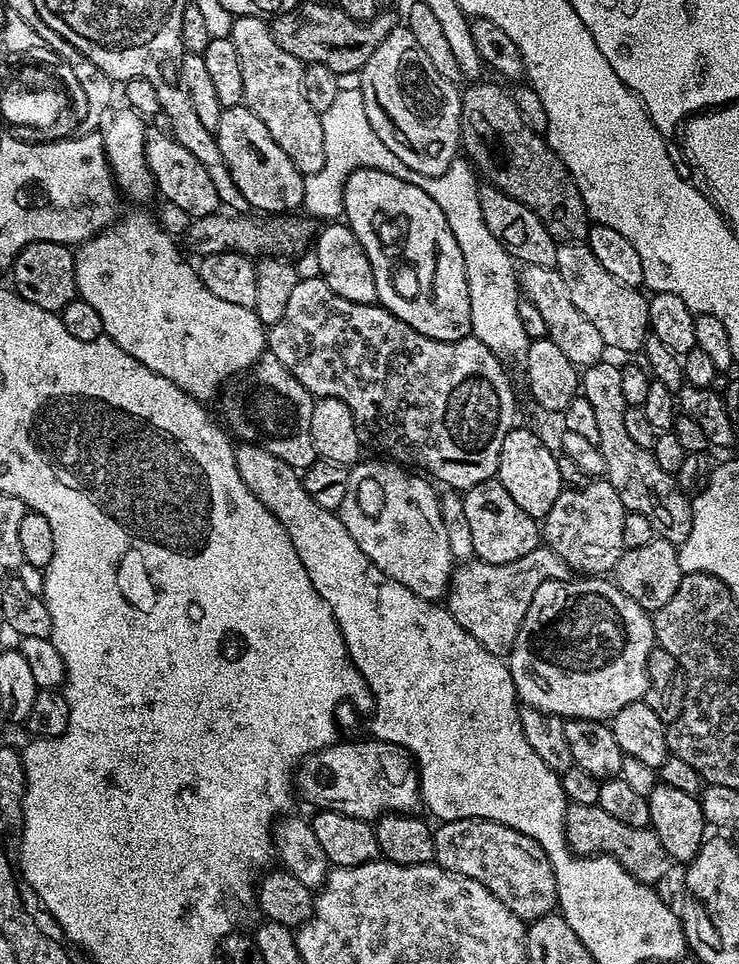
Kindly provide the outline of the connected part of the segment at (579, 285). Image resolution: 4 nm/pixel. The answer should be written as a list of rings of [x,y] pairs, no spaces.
[[[584,242],[557,243],[555,270],[558,274],[562,274],[562,282],[566,282],[566,291],[570,293],[574,306],[578,306],[578,310],[582,310],[582,318],[586,318],[597,328],[598,334],[602,334],[602,342],[609,349],[617,348],[620,352],[636,353],[643,349],[644,341],[650,335],[648,327],[649,297],[640,288],[631,288],[618,282],[618,278],[614,278],[614,274],[609,274],[603,268],[602,262],[598,262],[598,258],[594,258],[594,254]]]

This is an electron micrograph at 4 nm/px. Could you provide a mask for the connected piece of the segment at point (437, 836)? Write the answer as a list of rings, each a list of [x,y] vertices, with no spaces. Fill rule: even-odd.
[[[445,820],[433,831],[435,863],[456,876],[474,878],[520,920],[531,922],[557,907],[556,875],[534,838],[493,820]]]

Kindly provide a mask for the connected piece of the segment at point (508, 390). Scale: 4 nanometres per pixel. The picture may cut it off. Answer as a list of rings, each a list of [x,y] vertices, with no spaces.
[[[316,275],[301,278],[298,286],[294,286],[294,291],[290,294],[290,302],[286,305],[286,314],[278,323],[271,325],[267,329],[266,348],[271,356],[278,358],[278,362],[282,362],[282,366],[286,366],[286,370],[290,370],[290,374],[294,374],[294,378],[305,393],[313,392],[313,397],[316,398],[322,396],[338,398],[350,408],[356,433],[365,449],[373,448],[376,451],[373,453],[383,454],[385,457],[391,458],[404,466],[417,464],[418,467],[425,468],[425,470],[420,470],[427,473],[433,481],[441,480],[442,483],[448,484],[444,486],[452,490],[467,490],[478,486],[478,482],[490,480],[496,476],[498,458],[502,454],[502,441],[514,427],[515,420],[512,419],[516,416],[516,396],[512,393],[512,380],[508,377],[507,370],[500,365],[501,357],[497,353],[491,352],[475,336],[469,334],[462,340],[426,338],[426,334],[418,334],[418,330],[414,330],[406,322],[399,320],[397,316],[379,303],[359,304],[334,294],[334,290],[330,290],[330,286],[323,276]]]

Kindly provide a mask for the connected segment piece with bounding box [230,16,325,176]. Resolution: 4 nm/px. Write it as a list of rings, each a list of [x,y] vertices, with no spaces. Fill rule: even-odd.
[[[237,16],[232,21],[234,50],[238,53],[238,63],[242,66],[242,90],[244,104],[270,130],[270,138],[282,146],[286,158],[303,176],[317,174],[325,165],[325,139],[322,132],[321,113],[306,102],[302,90],[304,65],[294,54],[282,50],[274,42],[269,21],[263,16]]]

